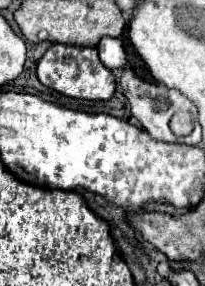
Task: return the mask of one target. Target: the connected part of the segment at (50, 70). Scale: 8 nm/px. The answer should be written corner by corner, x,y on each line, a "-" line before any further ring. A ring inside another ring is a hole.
52,44
46,54
38,62
38,80
72,98
84,98
84,100
108,100
112,98
116,90
114,74
100,62
96,48
82,48
82,46
66,46
66,44

